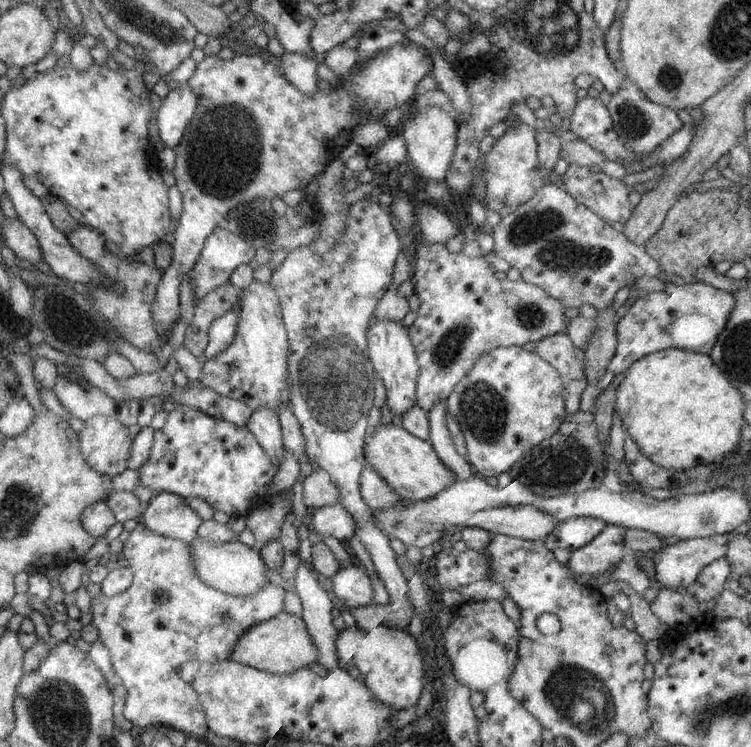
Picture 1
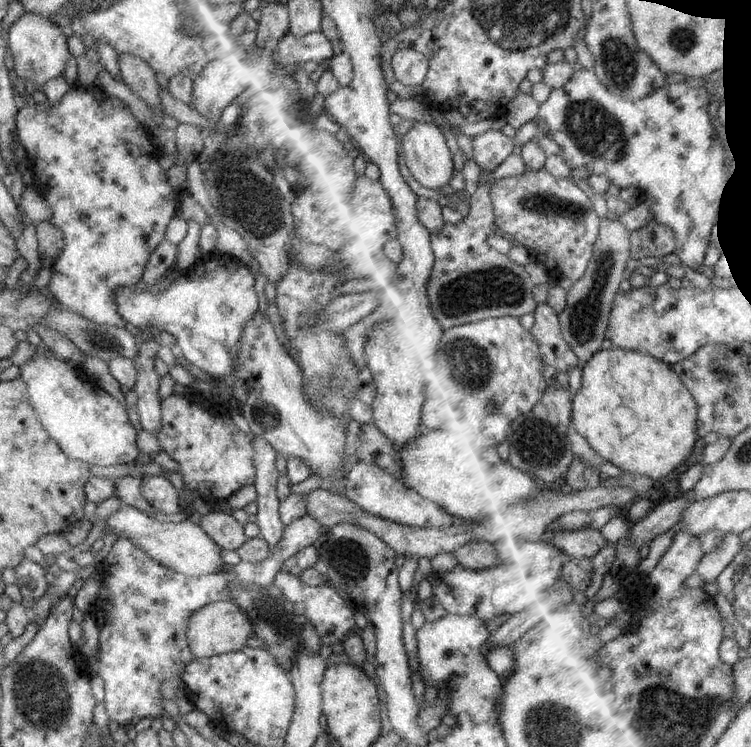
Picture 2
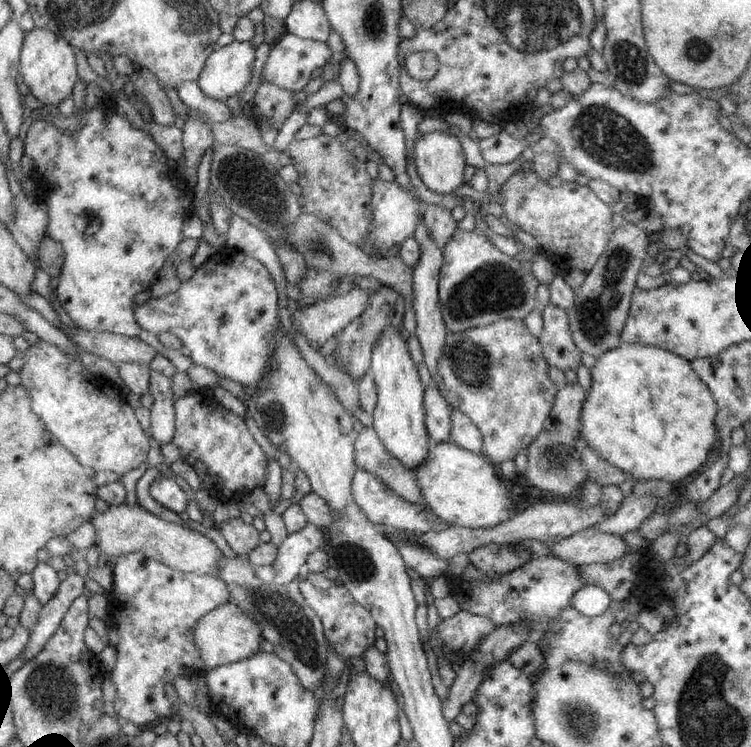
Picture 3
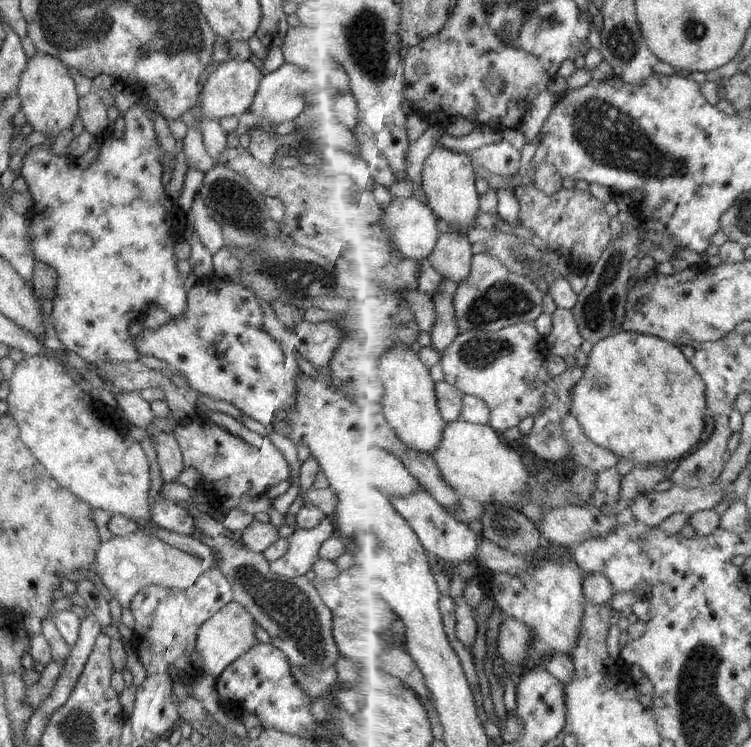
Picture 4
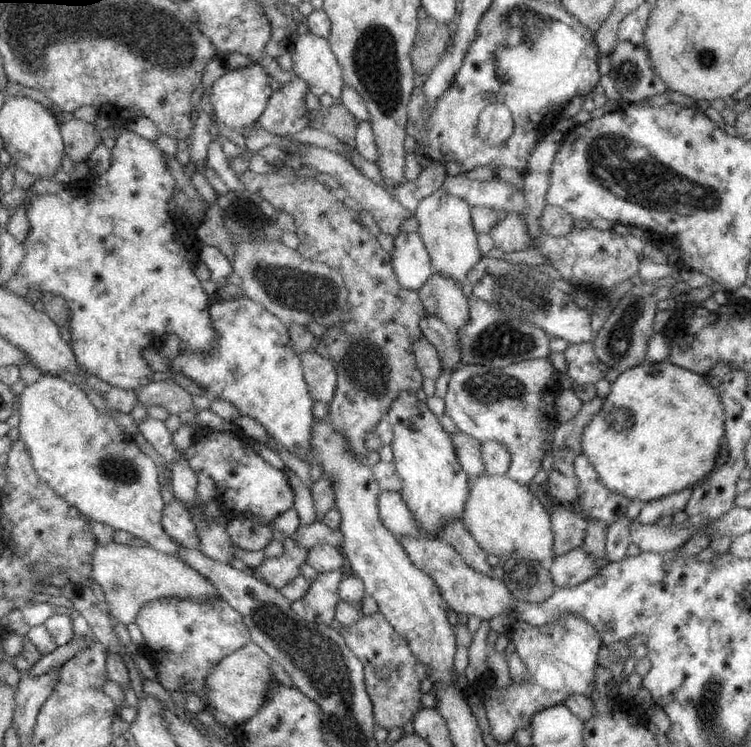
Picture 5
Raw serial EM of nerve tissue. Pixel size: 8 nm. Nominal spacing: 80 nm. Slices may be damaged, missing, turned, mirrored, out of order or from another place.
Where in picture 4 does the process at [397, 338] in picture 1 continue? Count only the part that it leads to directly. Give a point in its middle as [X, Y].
[409, 401]

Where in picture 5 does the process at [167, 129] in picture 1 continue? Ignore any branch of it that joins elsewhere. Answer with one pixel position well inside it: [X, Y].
[239, 98]

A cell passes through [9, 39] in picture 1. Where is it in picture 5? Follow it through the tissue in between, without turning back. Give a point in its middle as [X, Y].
[33, 135]

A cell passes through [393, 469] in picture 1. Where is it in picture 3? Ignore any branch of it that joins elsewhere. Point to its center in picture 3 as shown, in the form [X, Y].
[463, 489]

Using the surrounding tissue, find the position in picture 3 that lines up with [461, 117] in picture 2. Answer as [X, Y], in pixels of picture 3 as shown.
[473, 115]

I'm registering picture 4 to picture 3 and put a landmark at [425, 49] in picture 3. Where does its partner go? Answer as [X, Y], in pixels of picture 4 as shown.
[424, 54]

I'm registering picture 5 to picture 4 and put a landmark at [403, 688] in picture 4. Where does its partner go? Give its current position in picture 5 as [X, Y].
[424, 738]

